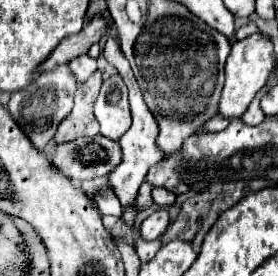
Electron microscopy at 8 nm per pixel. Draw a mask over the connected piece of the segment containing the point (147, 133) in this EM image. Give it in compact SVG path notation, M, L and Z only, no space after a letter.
M107 39L105 49L103 49L103 55L107 57L109 63L113 63L113 65L117 67L119 75L123 77L123 81L125 81L125 85L127 85L127 89L129 89L129 103L131 103L131 113L133 113L133 125L131 125L129 131L119 139L119 145L121 145L121 151L123 151L123 163L121 163L121 167L117 167L117 169L111 173L111 177L109 177L109 185L111 185L113 193L117 195L117 199L121 201L121 207L123 207L123 211L125 211L125 209L135 209L135 199L137 199L139 187L141 187L141 183L143 183L149 167L155 165L155 163L159 163L159 159L163 159L163 151L157 147L159 125L157 125L155 117L151 115L149 107L145 105L143 95L141 95L141 91L139 91L139 85L137 85L137 81L135 81L135 77L133 77L133 71L131 71L129 63L127 63L125 55L121 53L121 49L119 49L119 45L117 45L115 39Z

